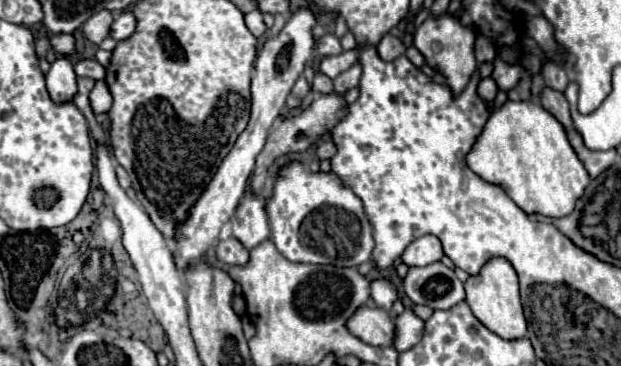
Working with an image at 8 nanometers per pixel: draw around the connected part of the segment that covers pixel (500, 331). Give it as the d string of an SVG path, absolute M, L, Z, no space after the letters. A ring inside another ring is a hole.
M495 257L489 259L483 269L477 275L471 275L465 281L467 291L467 305L471 307L473 315L493 333L497 333L501 339L523 339L527 335L527 321L523 315L523 307L519 301L519 281L517 273L511 267L509 261Z

